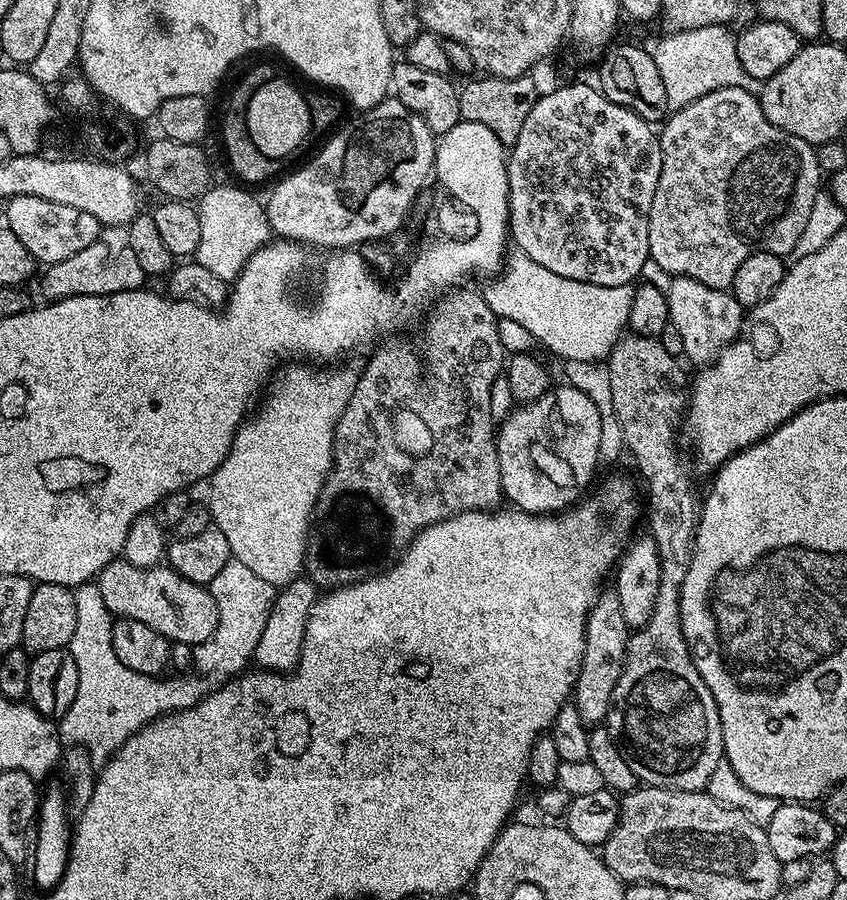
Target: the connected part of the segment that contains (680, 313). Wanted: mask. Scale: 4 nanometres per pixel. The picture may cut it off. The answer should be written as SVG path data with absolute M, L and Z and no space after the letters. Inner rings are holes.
M689 276L675 277L666 289L668 297L668 319L678 326L682 334L684 356L692 359L696 366L707 366L719 356L740 334L746 310L734 299L731 291L711 288Z

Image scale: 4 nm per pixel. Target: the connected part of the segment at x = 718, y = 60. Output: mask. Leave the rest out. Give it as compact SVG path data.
M727 25L699 27L698 30L680 31L665 35L653 49L655 65L666 89L669 109L684 108L716 89L740 88L759 95L763 81L747 74L737 56L737 35Z

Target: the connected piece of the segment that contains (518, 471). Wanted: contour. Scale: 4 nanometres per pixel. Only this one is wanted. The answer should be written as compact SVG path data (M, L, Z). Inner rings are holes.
M563 386L564 388L549 387L537 400L529 400L521 403L512 409L507 418L498 424L496 432L496 453L498 454L498 466L500 467L500 486L505 497L508 496L513 505L522 512L535 512L537 514L556 514L565 506L572 506L577 503L576 495L587 486L592 480L592 471L595 470L596 464L600 460L600 439L602 438L602 422L598 414L598 408L594 406L594 402L590 402L590 398L586 398L586 394L582 394L582 390L571 386Z

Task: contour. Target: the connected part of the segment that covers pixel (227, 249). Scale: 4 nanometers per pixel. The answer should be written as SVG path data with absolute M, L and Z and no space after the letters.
M212 186L202 195L197 205L201 223L201 241L195 261L208 268L225 282L235 281L245 263L260 248L271 241L272 231L263 203L240 186Z

